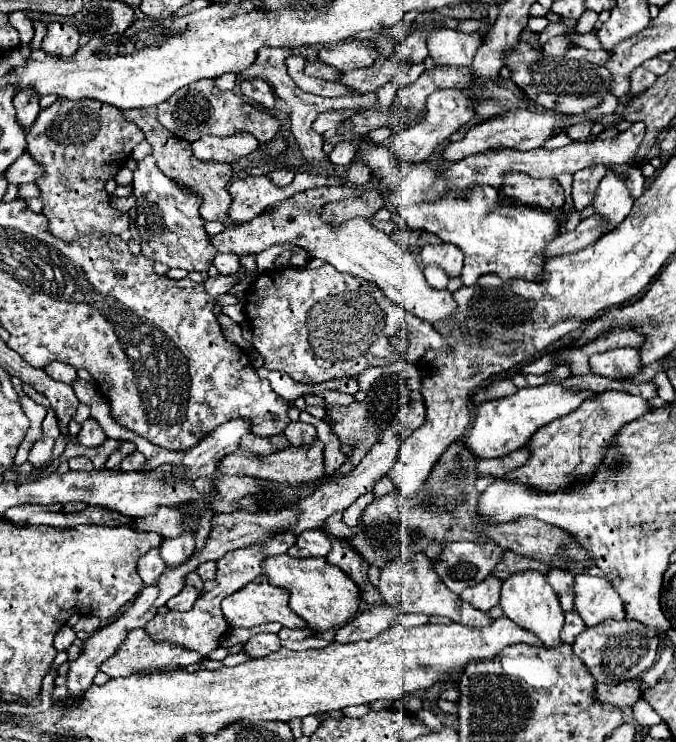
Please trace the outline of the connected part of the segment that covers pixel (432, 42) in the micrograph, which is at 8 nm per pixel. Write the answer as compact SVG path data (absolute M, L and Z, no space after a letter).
M436 28L428 34L428 52L438 66L470 66L478 46L482 42L480 32L458 32L450 28Z

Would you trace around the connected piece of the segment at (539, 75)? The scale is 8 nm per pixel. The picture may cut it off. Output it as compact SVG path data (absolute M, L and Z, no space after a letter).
M520 42L520 46L512 50L506 66L512 70L512 80L516 86L520 86L530 100L538 102L544 108L568 114L582 114L590 108L596 108L612 86L612 76L606 66L594 66L568 58L550 58L540 50L534 50L528 42Z

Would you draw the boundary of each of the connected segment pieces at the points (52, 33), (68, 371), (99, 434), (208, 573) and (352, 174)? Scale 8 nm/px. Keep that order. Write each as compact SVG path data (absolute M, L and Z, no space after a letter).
M48 22L46 24L46 36L42 40L42 50L48 50L48 54L60 54L60 56L72 56L78 50L78 30L74 26L62 24L62 22Z
M50 362L48 366L44 366L44 372L50 376L50 378L54 378L54 380L58 380L58 382L66 382L66 384L70 384L70 382L74 382L78 376L76 376L76 368L72 368L72 366L68 366L68 364L64 364L64 362Z
M88 418L84 424L82 424L82 430L78 434L78 442L84 444L84 446L98 446L106 440L106 434L104 430L100 428L100 424L94 420L94 418Z
M210 560L210 562L200 564L196 572L198 572L200 578L204 578L204 580L214 580L214 578L216 578L216 572L218 572L218 566L216 566L214 560Z
M352 162L346 172L348 172L348 180L354 186L366 186L372 180L372 172L368 170L368 166L364 166L360 162Z

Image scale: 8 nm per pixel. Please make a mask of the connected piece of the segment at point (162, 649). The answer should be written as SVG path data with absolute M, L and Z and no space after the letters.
M134 628L128 632L126 640L116 648L116 652L104 660L98 670L110 678L140 674L148 668L164 666L188 666L200 660L200 654L192 654L180 646L168 642L152 642L144 628Z

